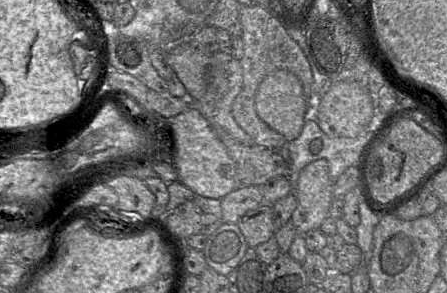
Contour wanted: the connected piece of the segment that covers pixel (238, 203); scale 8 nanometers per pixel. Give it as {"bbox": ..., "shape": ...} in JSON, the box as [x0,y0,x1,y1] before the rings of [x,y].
{"bbox":[221,186,264,223],"shape":[[[239,186],[221,200],[222,221],[237,223],[247,211],[264,203],[260,186]]]}

